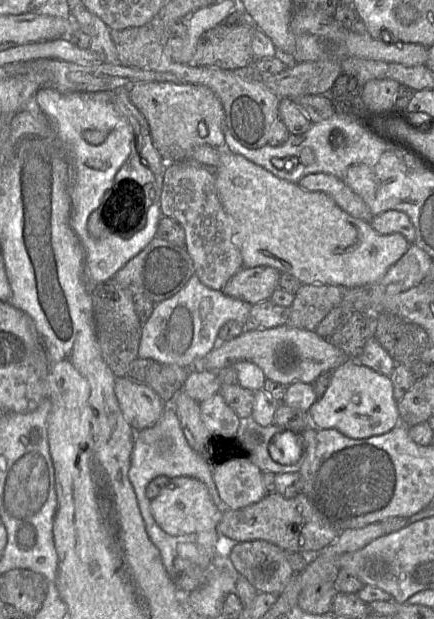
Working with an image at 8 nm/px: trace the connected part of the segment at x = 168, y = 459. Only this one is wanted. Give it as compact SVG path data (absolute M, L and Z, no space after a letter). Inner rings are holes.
M165 402L160 419L152 427L135 431L134 433L134 446L128 471L129 481L134 489L146 532L152 543L158 548L162 562L172 579L175 577L173 562L178 556L176 551L177 538L166 533L156 523L151 513L151 500L146 496L146 488L149 482L159 475L165 475L169 478L178 476L193 477L207 486L213 500L219 504L219 494L212 477L211 462L212 458L202 457L188 444L172 402Z

